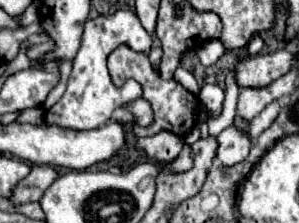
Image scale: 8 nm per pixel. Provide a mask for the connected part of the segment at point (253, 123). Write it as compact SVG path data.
M274 100L272 104L268 104L264 108L262 114L258 114L254 120L244 120L244 118L236 118L236 126L238 128L248 128L250 130L250 136L252 138L258 138L266 128L270 128L270 124L276 120L280 112L280 102Z

